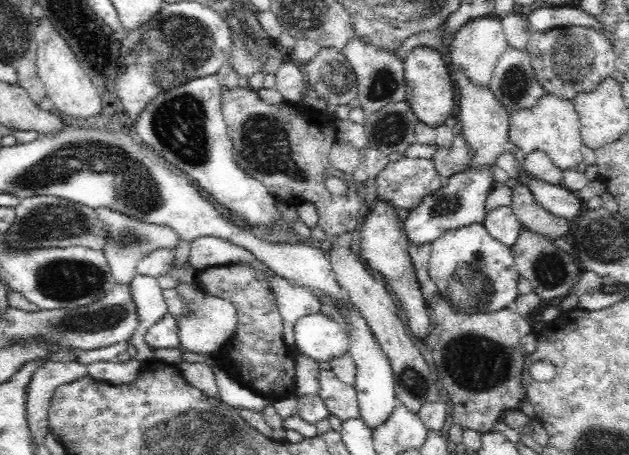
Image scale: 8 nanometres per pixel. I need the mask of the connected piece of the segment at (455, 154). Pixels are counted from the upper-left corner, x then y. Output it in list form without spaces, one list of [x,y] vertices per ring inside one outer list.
[[[456,132],[450,145],[437,147],[432,157],[434,168],[442,180],[451,178],[455,173],[463,171],[472,157],[472,149],[468,149],[462,136]]]

